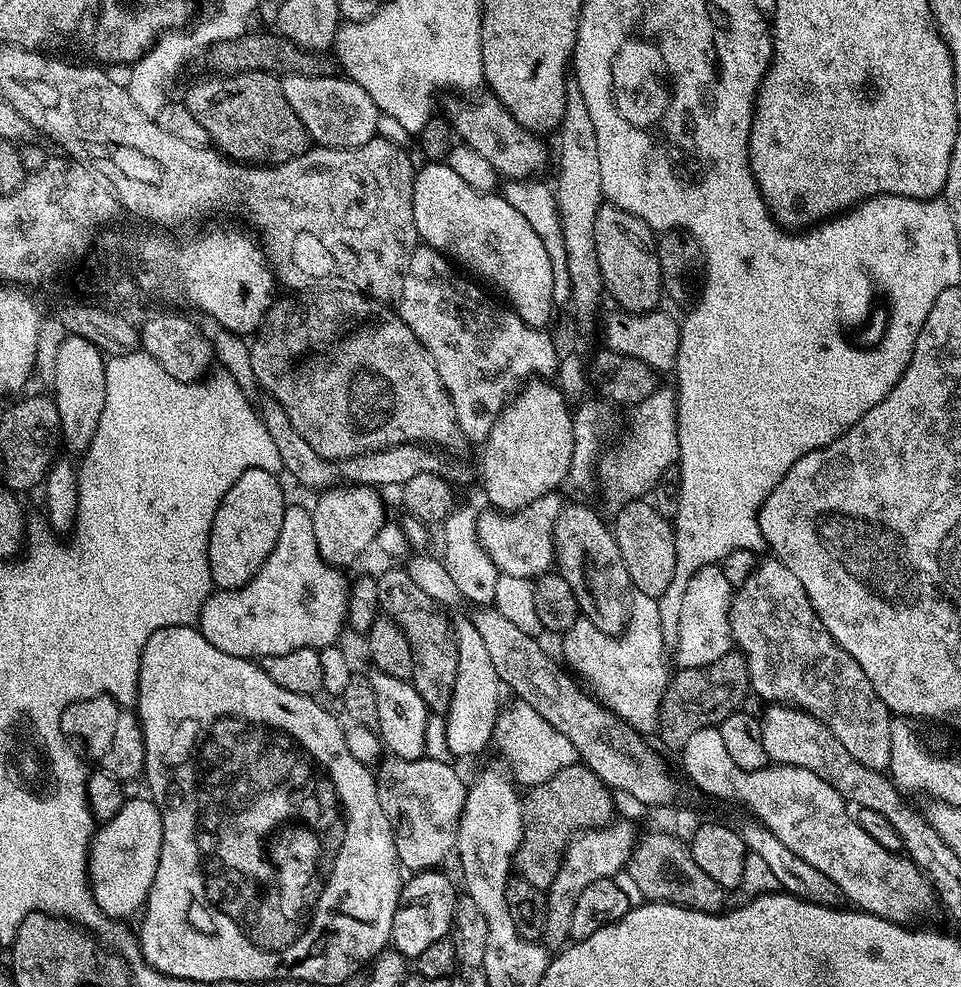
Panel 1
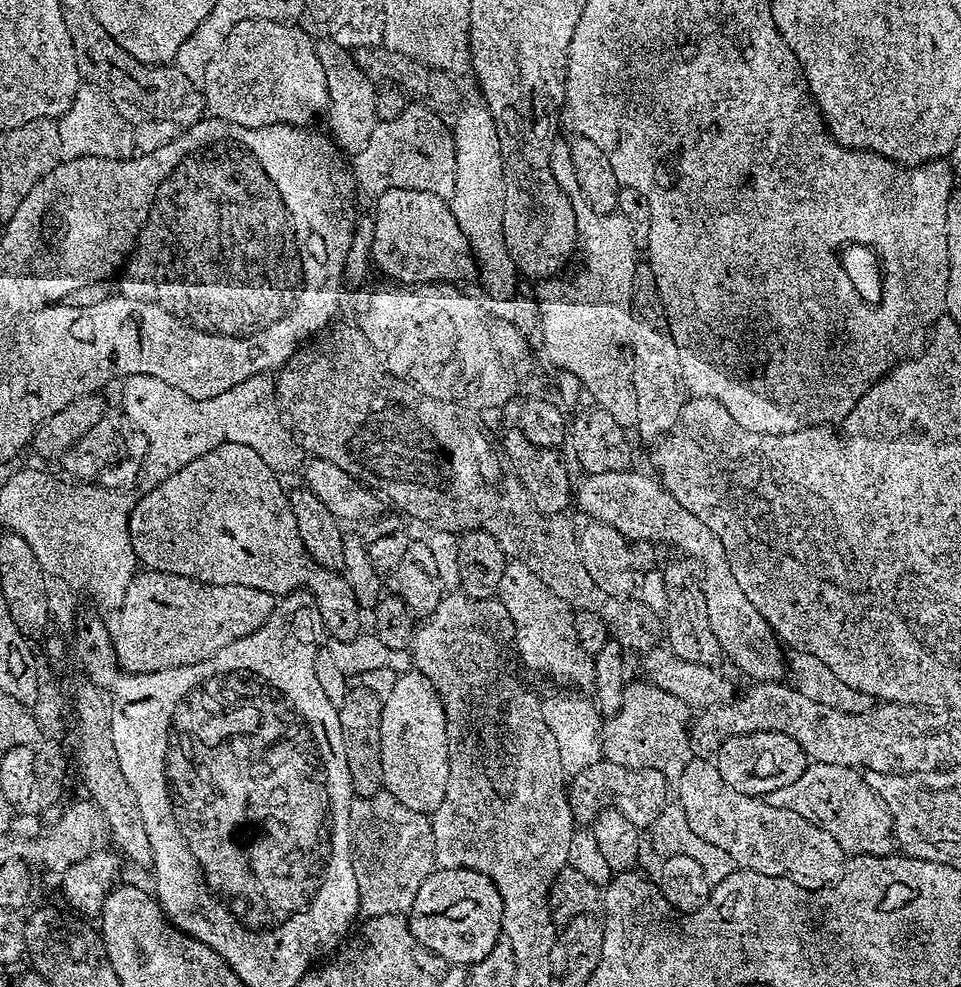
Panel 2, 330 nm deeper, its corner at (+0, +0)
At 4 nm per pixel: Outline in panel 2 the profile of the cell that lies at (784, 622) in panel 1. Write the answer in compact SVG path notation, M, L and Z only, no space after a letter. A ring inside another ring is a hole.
M607 472L606 474L588 474L583 478L584 481L577 483L574 488L574 504L577 504L582 511L588 515L589 521L598 524L609 524L618 530L629 542L637 540L648 540L659 542L661 545L673 544L676 548L681 548L688 556L693 556L696 560L704 563L704 576L702 575L702 587L706 598L706 618L710 618L710 630L714 630L714 638L718 638L718 646L722 646L725 657L741 672L744 676L749 676L749 681L762 684L775 684L783 681L786 676L786 656L785 649L778 639L772 627L750 606L746 594L742 594L742 586L738 586L738 578L734 578L732 573L732 561L728 559L728 551L722 546L722 542L702 522L699 518L694 518L686 506L682 506L664 489L664 485L659 479L651 480L648 476L643 476L640 472Z

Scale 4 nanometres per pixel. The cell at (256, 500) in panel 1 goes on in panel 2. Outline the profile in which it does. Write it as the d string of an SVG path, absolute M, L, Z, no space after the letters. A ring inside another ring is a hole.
M238 442L220 444L209 453L194 458L194 462L182 466L155 488L145 491L136 509L131 509L128 532L132 535L136 559L153 572L185 576L200 584L250 586L254 590L266 590L277 598L283 598L289 592L307 590L320 603L320 618L323 627L328 627L327 635L334 640L352 640L362 632L362 609L343 575L331 568L321 568L308 557L298 534L294 510L290 510L288 492L280 485L280 480L281 477L258 458L258 450ZM326 596L332 596L332 604L326 604Z

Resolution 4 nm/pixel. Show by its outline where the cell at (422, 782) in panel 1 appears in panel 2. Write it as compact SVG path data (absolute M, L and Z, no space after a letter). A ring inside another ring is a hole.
M381 790L373 796L356 796L350 806L350 834L352 835L352 865L358 878L360 912L365 917L382 914L406 914L412 909L414 898L418 898L418 886L437 867L434 850L432 821L425 813L402 806L394 794Z

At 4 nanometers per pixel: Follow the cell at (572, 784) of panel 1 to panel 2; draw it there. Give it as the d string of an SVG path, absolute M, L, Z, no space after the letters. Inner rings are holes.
M601 758L571 777L566 791L572 818L577 825L591 825L598 818L598 814L602 814L607 808L617 808L637 830L648 830L670 800L668 788L670 782L656 770L623 768L618 766L618 762Z

